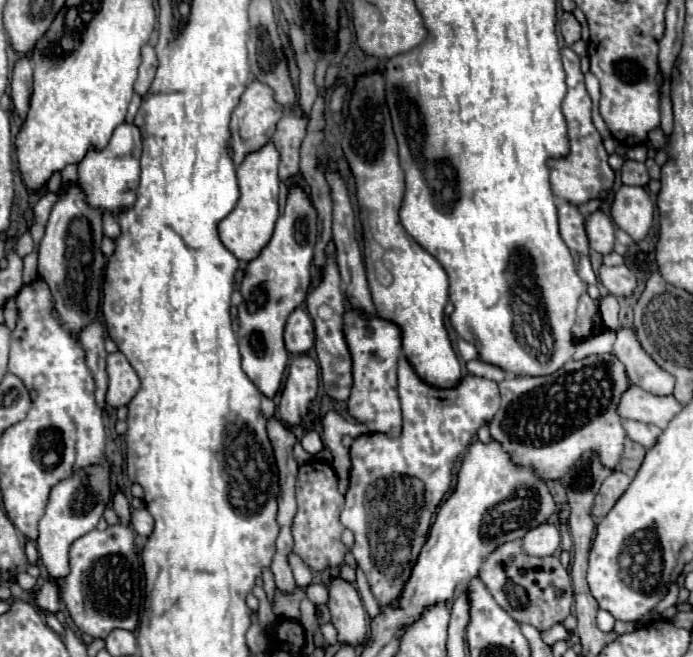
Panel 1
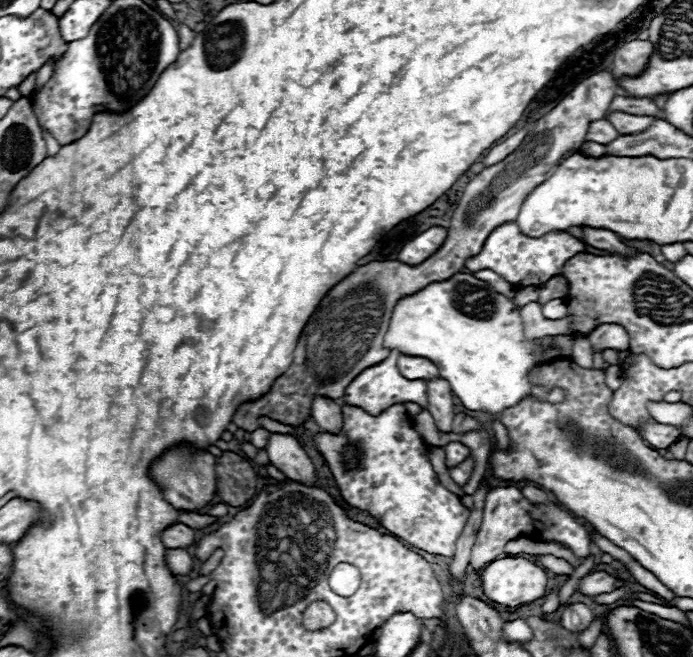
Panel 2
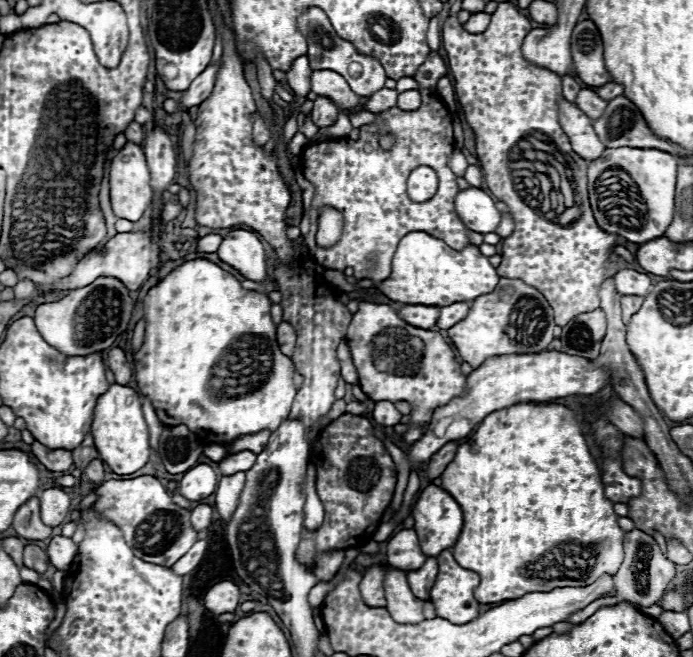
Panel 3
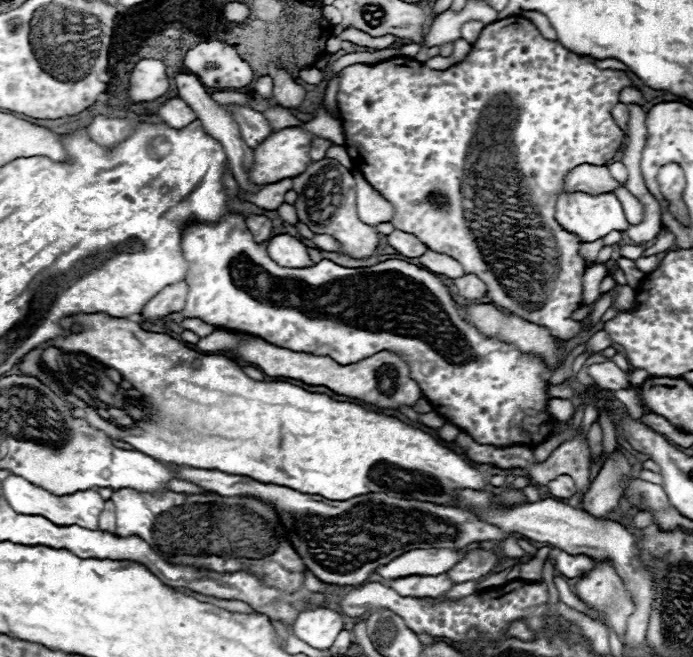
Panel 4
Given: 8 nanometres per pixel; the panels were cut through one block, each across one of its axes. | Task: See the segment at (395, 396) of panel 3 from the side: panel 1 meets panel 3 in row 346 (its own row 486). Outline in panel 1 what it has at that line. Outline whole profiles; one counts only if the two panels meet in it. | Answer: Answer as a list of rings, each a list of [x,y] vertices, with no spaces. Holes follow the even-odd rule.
[[[402,356],[398,362],[398,396],[404,418],[400,436],[390,438],[380,432],[362,434],[354,438],[354,444],[350,446],[350,488],[346,492],[346,508],[340,516],[342,524],[354,532],[356,544],[352,554],[366,574],[370,590],[380,606],[394,604],[398,600],[402,584],[408,580],[410,568],[414,566],[418,552],[426,542],[432,514],[452,486],[456,460],[470,448],[480,426],[490,424],[500,408],[498,382],[468,374],[460,378],[454,388],[434,388],[418,378],[406,356]]]

